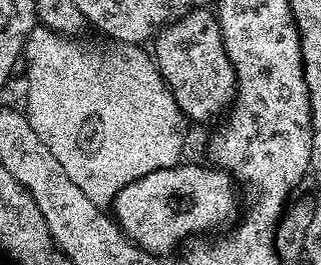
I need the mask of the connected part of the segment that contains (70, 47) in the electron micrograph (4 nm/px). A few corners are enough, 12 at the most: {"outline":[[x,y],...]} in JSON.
{"outline":[[38,25],[31,128],[91,201],[182,162],[150,52]]}

